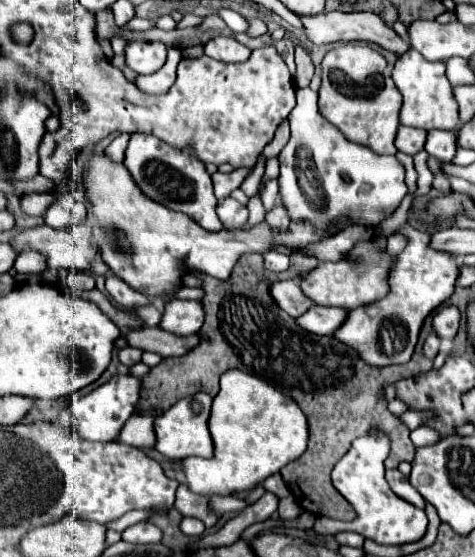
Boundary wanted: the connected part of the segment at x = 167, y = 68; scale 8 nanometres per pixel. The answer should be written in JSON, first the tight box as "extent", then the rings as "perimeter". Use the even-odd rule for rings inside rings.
{"extent":[135,47,183,93],"perimeter":[[[169,47],[169,53],[167,53],[167,61],[165,65],[151,73],[151,75],[139,75],[135,79],[137,87],[145,93],[165,93],[173,81],[175,81],[175,71],[177,71],[177,63],[181,61],[183,57],[183,51],[179,47]]]}

